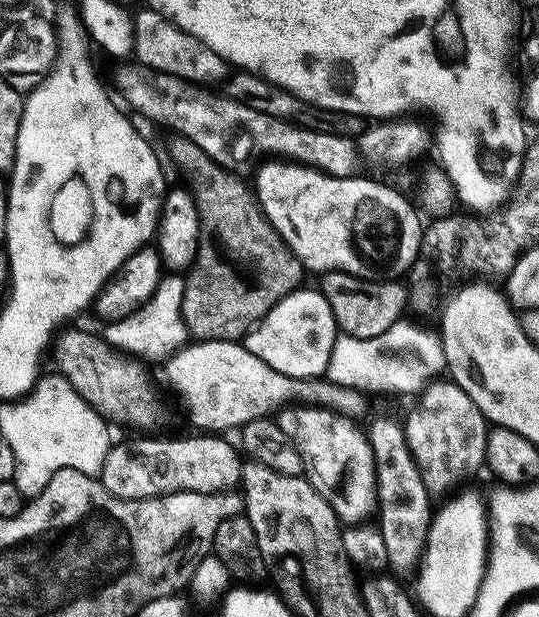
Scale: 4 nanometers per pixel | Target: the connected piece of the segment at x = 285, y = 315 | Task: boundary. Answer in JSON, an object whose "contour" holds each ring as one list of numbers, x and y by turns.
{"contour":[[299,289,285,295,253,331,246,332,244,345,272,369,293,379,314,381,325,376,334,342,338,340,340,332,321,290,306,290]]}

